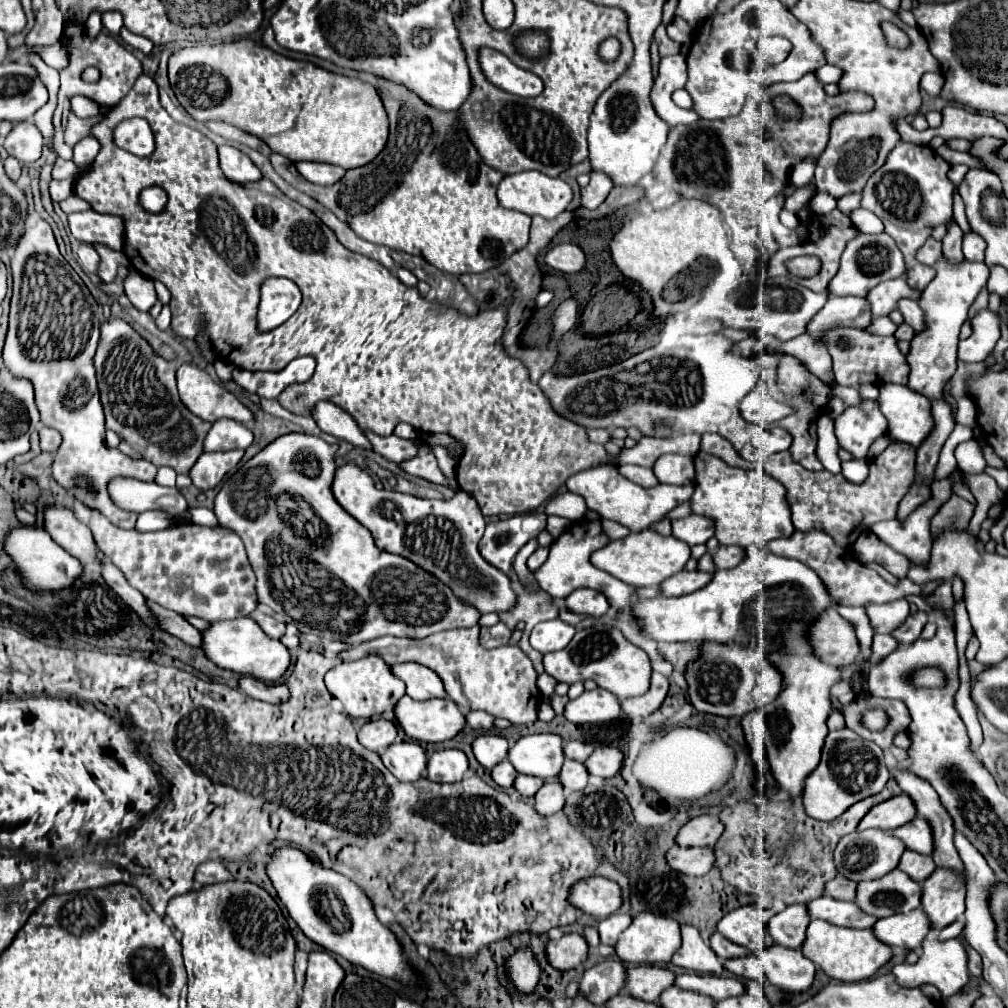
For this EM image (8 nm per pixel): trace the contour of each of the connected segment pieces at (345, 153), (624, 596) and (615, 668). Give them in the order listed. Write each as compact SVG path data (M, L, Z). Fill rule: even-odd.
M250 38L182 48L170 56L168 76L178 102L194 120L222 120L234 124L258 136L274 152L292 162L312 160L338 164L346 170L358 168L372 162L388 142L388 116L374 86L358 78L328 72L306 60L286 58Z
M588 520L588 522L574 522L558 540L554 540L550 544L550 554L548 560L544 562L542 568L538 568L534 572L534 578L538 582L538 586L548 592L552 598L566 598L568 594L572 594L578 588L592 588L598 590L606 596L608 604L620 614L620 612L630 612L632 604L636 602L636 588L630 588L630 584L610 576L608 572L598 570L592 562L590 556L592 552L600 550L602 546L606 546L610 542L610 538L604 534L602 530L602 522L600 520Z
M594 624L590 628L578 630L570 644L560 652L550 652L544 656L544 668L558 682L574 684L578 680L594 680L600 688L610 690L620 700L630 696L642 696L650 688L650 660L648 654L634 646L622 636L622 632L608 624Z

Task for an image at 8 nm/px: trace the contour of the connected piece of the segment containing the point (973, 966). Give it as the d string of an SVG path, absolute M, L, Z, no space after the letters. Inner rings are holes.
M966 944L966 950L968 950L968 958L970 958L970 962L968 962L970 974L976 976L976 978L980 978L982 976L982 958L978 958L978 952L972 950L968 944Z

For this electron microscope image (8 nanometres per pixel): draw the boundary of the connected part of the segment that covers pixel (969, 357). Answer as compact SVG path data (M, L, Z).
M988 308L972 318L972 336L958 344L958 360L982 362L988 358L1000 338L1000 314Z

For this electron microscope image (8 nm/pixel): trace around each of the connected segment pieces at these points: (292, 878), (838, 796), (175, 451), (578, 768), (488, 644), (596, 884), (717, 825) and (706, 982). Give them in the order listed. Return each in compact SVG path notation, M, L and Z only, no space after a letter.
M292 846L278 848L270 854L266 874L272 880L278 898L288 908L288 914L312 942L374 974L400 980L402 984L422 984L420 976L406 964L396 936L376 920L372 902L350 878L324 868Z
M848 728L830 732L822 748L820 764L804 780L804 808L816 820L834 820L844 814L852 804L872 794L878 794L888 782L888 778L890 772L884 764L884 754L874 742L862 740L856 732Z
M118 316L106 318L100 330L94 366L106 428L116 432L152 464L170 466L178 474L188 474L202 454L202 442L212 424L194 416L180 402L176 388L178 362L158 356L152 346Z
M566 760L564 766L562 766L562 772L560 772L560 784L568 790L568 792L574 792L574 790L582 790L586 788L588 784L588 770L582 762L574 762L574 760Z
M498 622L496 626L490 626L490 628L482 628L482 632L480 632L480 644L484 646L484 648L498 648L498 646L504 646L504 644L508 644L508 640L510 640L510 636L512 636L512 630L504 624L504 622Z
M592 876L588 880L574 884L570 902L586 914L592 914L596 918L606 918L622 906L622 890L612 880Z
M696 816L676 836L676 844L680 846L714 846L722 836L722 822L716 816Z
M682 974L676 978L676 986L700 994L708 994L714 1000L746 994L746 984L730 976L702 976L702 974Z

